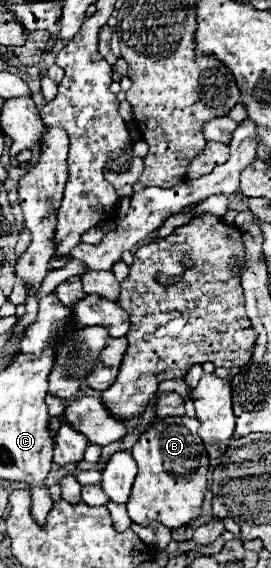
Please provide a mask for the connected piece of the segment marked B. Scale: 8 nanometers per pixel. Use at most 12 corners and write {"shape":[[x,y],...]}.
{"shape":[[193,417],[131,447],[133,523],[201,517],[209,457]]}

